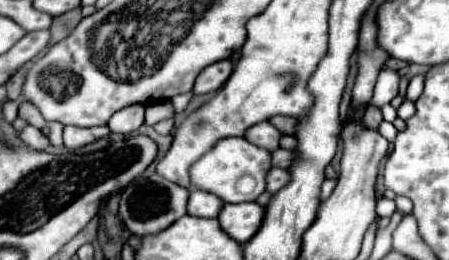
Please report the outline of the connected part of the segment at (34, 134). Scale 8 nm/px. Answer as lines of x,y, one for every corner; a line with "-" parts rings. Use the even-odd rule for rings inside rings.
28,125
23,131
18,133
18,138
30,149
34,151
44,151
48,149
48,137
44,137
44,133
40,133
36,127

